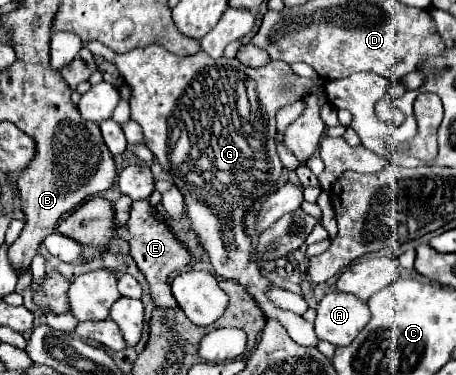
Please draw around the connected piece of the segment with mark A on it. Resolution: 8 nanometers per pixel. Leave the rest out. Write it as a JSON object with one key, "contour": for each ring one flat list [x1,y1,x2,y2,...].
{"contour":[[330,292,316,306,314,328,320,340,334,346,348,346,368,320,370,310,362,300,344,292]]}

